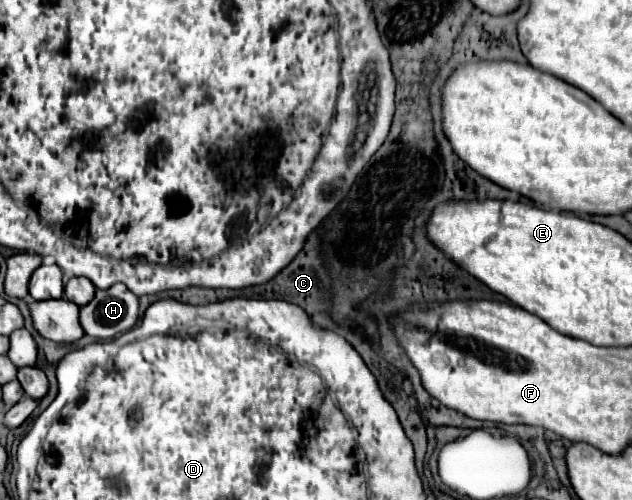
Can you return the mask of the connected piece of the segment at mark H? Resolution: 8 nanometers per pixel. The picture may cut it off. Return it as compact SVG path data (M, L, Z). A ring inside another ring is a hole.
M114 284L108 290L96 290L94 300L80 308L80 326L96 340L116 338L120 332L128 332L138 320L138 296L130 294L124 284Z

